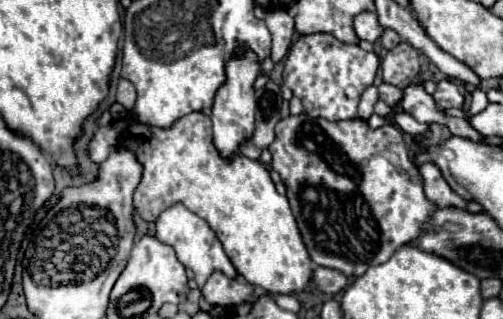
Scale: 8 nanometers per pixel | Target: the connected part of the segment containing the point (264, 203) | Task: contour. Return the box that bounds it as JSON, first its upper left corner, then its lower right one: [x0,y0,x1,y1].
[119,112,313,294]

